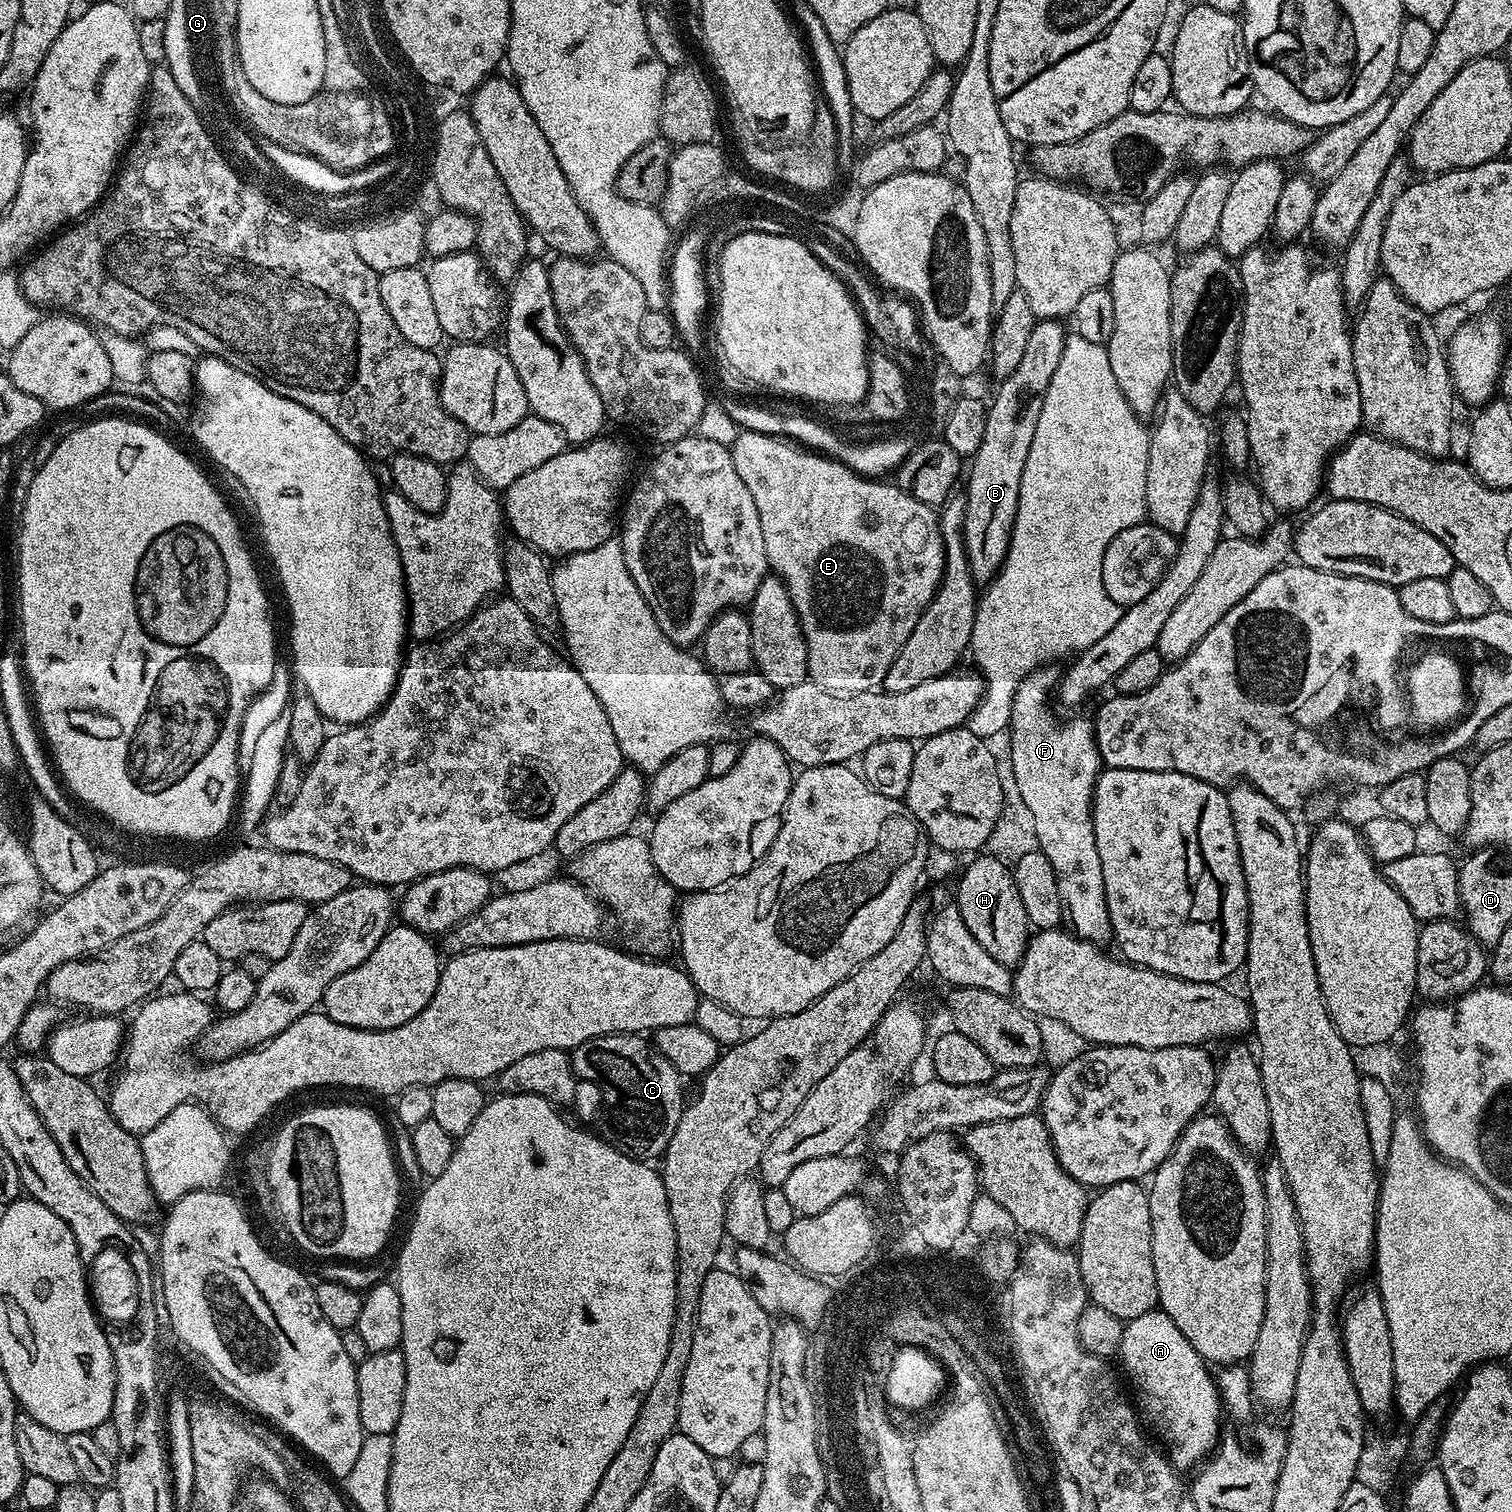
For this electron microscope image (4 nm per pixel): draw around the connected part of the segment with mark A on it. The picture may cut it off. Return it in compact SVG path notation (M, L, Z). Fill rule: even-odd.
M1159 1310L1147 1312L1125 1323L1118 1360L1124 1363L1124 1368L1132 1379L1132 1388L1136 1391L1134 1404L1143 1423L1156 1431L1155 1439L1166 1449L1172 1467L1177 1470L1195 1469L1215 1449L1222 1427L1220 1389L1216 1386L1209 1365L1198 1354L1198 1350L1194 1350L1194 1346L1186 1342L1182 1330L1178 1330L1170 1317Z

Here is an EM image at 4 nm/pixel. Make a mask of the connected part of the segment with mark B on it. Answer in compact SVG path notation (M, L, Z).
M1037 320L1033 332L1028 339L1026 350L1014 369L1010 378L999 381L1000 389L996 392L992 404L987 405L988 417L986 430L982 434L982 446L970 457L972 469L967 469L966 484L966 518L964 519L964 549L970 562L972 579L977 585L987 585L988 581L996 579L997 572L1004 564L1008 548L1012 545L1012 527L1018 510L1018 486L1022 482L1022 470L1026 470L1026 454L1030 454L1030 442L1034 442L1034 430L1038 427L1038 418L1042 414L1042 402L1046 390L1050 386L1050 378L1054 378L1054 370L1058 370L1058 362L1062 358L1066 329L1060 320Z

